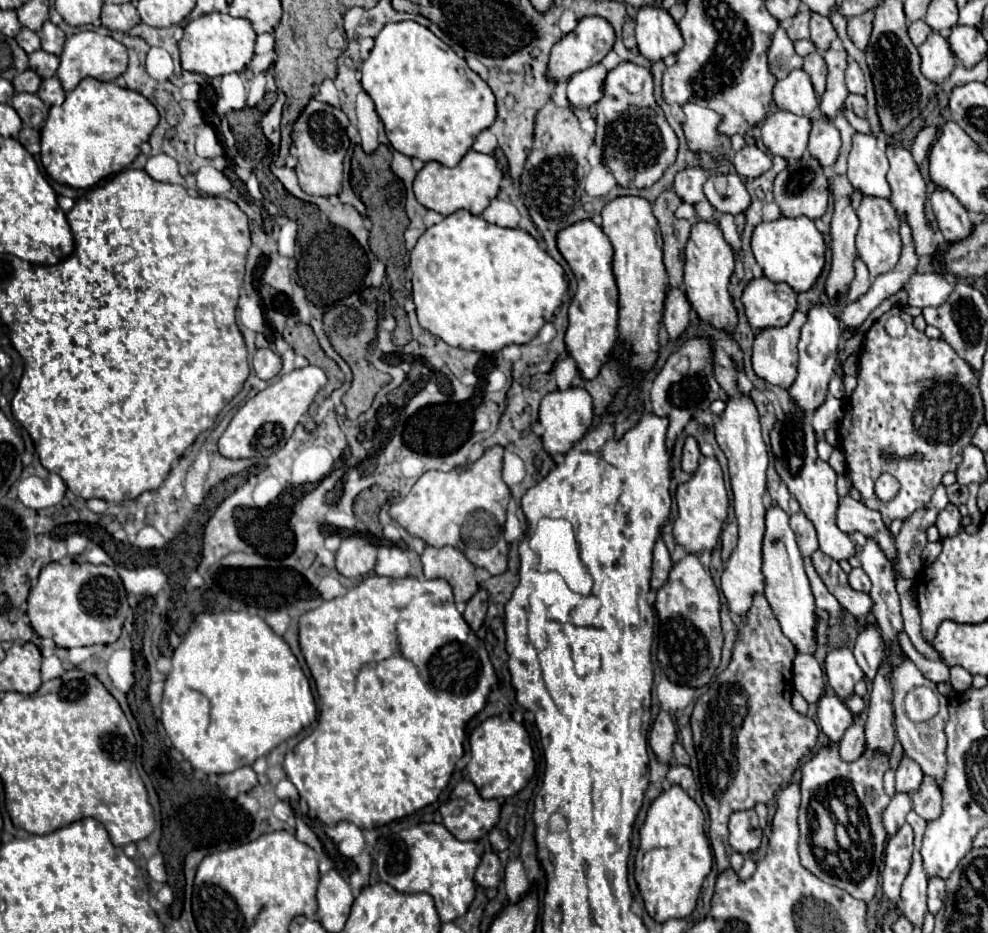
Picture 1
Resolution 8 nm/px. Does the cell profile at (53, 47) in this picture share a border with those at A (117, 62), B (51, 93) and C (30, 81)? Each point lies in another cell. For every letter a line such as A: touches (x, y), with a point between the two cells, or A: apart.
A: touches (63, 45)
B: apart
C: apart

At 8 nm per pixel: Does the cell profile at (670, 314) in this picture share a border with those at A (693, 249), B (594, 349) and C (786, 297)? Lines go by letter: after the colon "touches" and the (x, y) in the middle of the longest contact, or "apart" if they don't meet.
A: touches (687, 299)
B: apart
C: apart

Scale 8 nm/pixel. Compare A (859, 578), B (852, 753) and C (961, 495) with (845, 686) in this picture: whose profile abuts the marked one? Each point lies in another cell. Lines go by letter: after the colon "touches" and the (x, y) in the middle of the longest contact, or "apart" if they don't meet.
A: apart
B: apart
C: apart

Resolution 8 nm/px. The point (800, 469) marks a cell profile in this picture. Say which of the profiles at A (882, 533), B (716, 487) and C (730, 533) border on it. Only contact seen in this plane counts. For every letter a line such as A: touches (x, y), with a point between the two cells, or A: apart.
A: touches (835, 519)
B: apart
C: apart

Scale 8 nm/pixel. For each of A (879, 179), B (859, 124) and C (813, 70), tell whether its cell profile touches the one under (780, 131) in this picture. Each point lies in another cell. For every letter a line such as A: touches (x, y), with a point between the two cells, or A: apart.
A: apart
B: apart
C: apart

